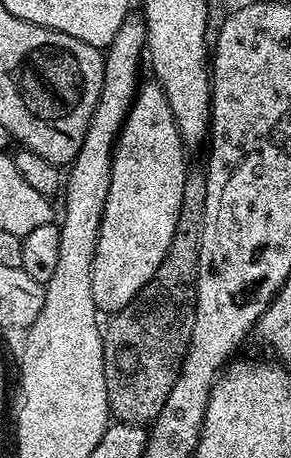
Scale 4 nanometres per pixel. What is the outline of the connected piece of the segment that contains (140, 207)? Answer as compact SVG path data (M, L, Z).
M157 81L149 82L143 82L139 86L137 98L135 98L134 104L130 107L128 117L124 121L121 133L118 135L118 144L114 146L112 183L108 185L108 199L104 205L104 213L102 214L96 255L92 261L92 297L94 298L94 304L98 307L99 312L102 313L106 313L106 311L117 313L124 310L142 292L144 285L148 285L148 281L152 281L156 269L160 269L160 261L164 261L164 253L168 253L168 245L172 245L172 233L176 233L176 217L180 217L180 201L182 200L188 174L188 166L186 167L186 154L188 154L188 151L178 132L176 117L172 117L172 109L168 105L164 89Z

